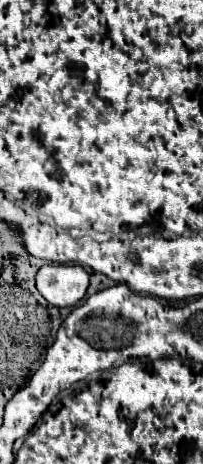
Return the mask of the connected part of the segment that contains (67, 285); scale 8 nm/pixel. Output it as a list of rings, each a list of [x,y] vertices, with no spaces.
[[[43,265],[35,283],[39,293],[55,307],[77,305],[89,287],[89,275],[81,265]]]

